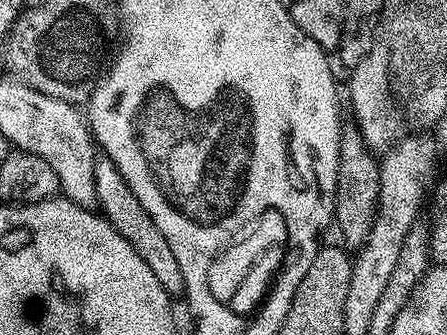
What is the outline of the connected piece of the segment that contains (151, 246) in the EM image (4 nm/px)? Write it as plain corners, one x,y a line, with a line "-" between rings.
104,156
98,157
95,161
95,196
100,213
113,225
115,232
119,232
119,236
123,236
127,244
131,244
131,248
139,252
139,257
146,262
147,268
151,268
151,273
159,280
159,284
163,284
165,291
171,296
184,295
183,272
175,261
175,255
167,245
163,232
155,228
155,220
147,216
147,208
139,204
139,196
131,192
119,168
115,168
111,159

